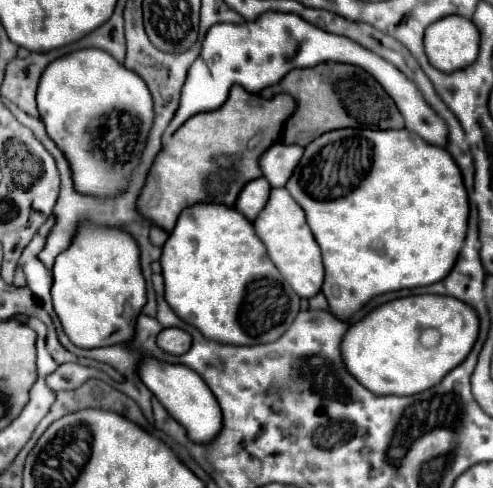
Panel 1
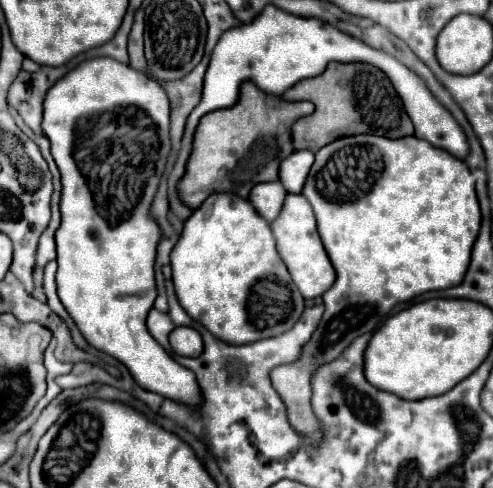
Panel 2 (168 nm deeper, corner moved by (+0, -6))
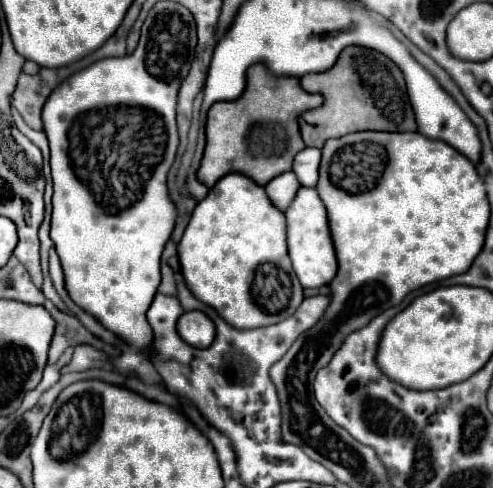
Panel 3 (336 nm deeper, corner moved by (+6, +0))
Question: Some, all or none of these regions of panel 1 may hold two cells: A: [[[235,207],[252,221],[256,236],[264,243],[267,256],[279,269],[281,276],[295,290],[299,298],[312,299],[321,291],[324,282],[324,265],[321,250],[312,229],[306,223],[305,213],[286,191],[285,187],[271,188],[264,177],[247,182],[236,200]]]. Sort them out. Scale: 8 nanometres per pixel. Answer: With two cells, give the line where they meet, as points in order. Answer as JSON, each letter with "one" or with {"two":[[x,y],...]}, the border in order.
{"A":{"two":[[271,188],[264,206],[252,221]]}}

